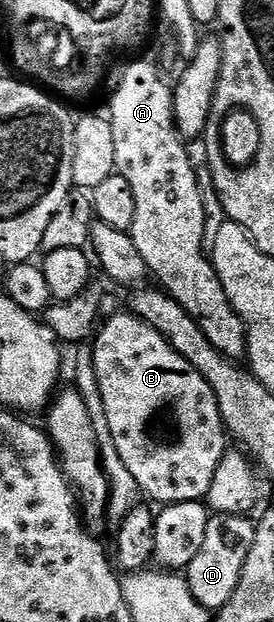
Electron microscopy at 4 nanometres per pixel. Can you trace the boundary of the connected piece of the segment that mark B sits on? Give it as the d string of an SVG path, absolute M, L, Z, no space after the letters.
M119 312L113 315L112 318L107 319L95 331L94 341L90 347L93 352L94 372L97 373L98 390L101 392L102 407L105 408L106 419L110 426L114 445L118 448L118 455L122 456L126 468L130 470L131 475L137 480L141 491L147 496L149 494L153 498L153 500L151 499L153 503L160 502L159 504L198 502L207 499L210 492L210 484L214 484L214 472L218 472L218 464L224 459L226 453L226 445L224 446L224 438L226 439L224 421L220 415L218 400L214 396L210 384L162 335L154 332L154 328L150 328L150 324L146 324L141 318L136 317L131 312Z

